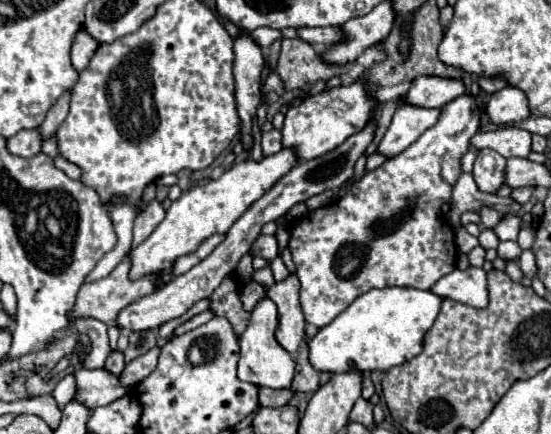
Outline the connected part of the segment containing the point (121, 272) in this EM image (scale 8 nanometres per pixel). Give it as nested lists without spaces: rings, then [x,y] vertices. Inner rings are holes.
[[[122,261],[108,277],[100,279],[100,281],[92,281],[92,283],[84,283],[76,295],[76,303],[72,307],[72,311],[68,313],[70,319],[84,319],[84,317],[92,317],[98,319],[106,325],[112,325],[112,321],[116,321],[120,309],[124,309],[126,305],[138,301],[140,297],[148,295],[154,291],[154,281],[156,277],[144,277],[144,281],[128,281],[128,261]]]

